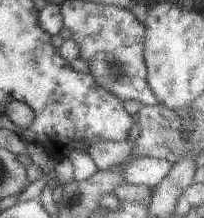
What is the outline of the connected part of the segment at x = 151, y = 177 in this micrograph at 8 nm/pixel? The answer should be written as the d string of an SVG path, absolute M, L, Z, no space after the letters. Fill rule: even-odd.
M142 156L122 167L122 177L126 184L154 186L169 172L171 163L164 158Z

